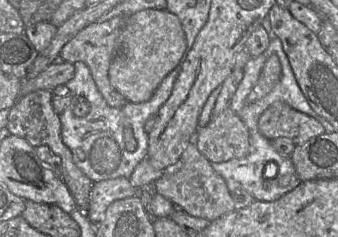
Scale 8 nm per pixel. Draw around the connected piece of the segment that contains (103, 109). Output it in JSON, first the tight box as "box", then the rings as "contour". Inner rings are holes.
{"box":[60,64,181,182],"contour":[[[178,64],[160,83],[150,100],[142,103],[127,101],[121,108],[107,104],[100,92],[95,92],[90,101],[90,111],[84,117],[77,117],[73,113],[73,102],[60,116],[61,137],[63,143],[70,149],[73,161],[93,182],[130,178],[136,166],[147,157],[148,133],[145,132],[146,121],[157,115],[160,107],[170,97],[174,82],[181,71]],[[130,122],[137,148],[128,151],[124,143],[124,127]]]}

